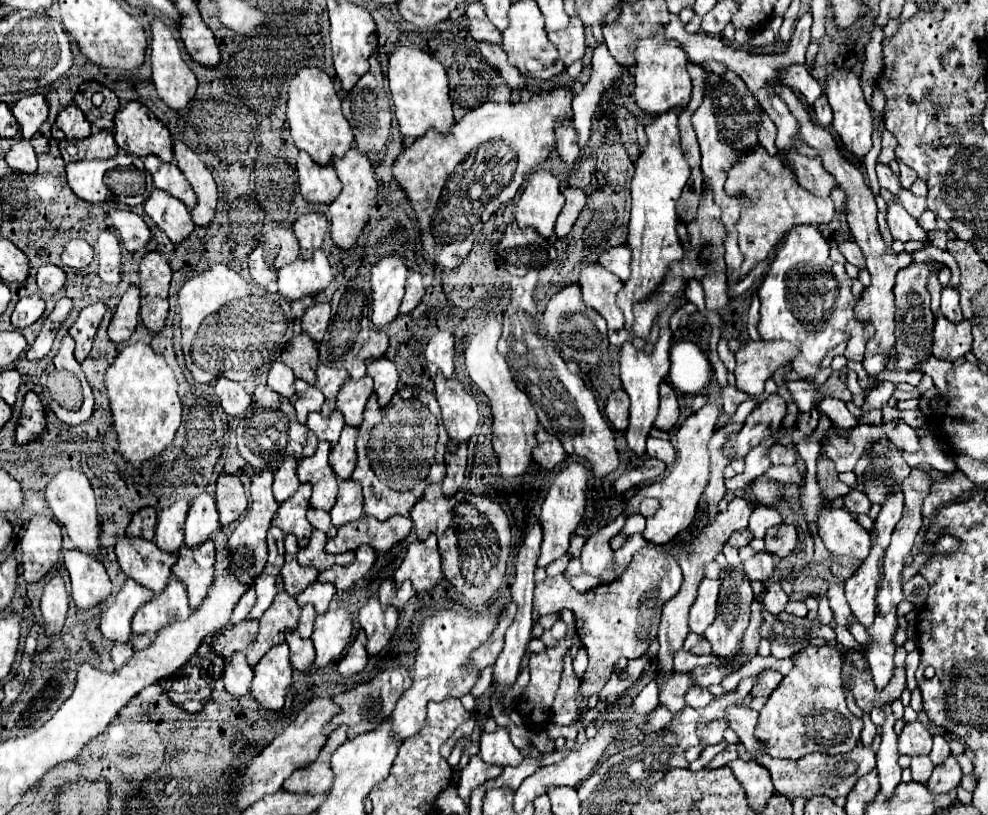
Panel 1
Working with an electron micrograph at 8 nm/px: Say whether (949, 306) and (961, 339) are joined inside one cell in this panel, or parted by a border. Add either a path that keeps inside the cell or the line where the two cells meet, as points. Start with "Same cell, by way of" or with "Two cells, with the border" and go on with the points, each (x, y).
Two cells, with the border (941, 313), (948, 320), (950, 320), (950, 322), (958, 323), (961, 322), (963, 319)

